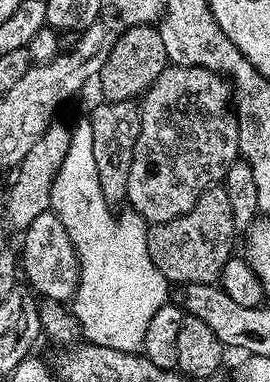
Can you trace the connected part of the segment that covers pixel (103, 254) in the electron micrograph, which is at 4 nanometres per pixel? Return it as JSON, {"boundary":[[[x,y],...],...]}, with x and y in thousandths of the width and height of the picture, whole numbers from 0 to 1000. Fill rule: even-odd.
{"boundary":[[[311,314],[267,340],[259,398],[244,398],[244,419],[230,419],[230,440],[207,453],[185,542],[189,558],[230,576],[230,597],[244,597],[296,683],[296,741],[259,809],[322,893],[511,927],[533,914],[541,856],[570,817],[626,788],[630,741],[556,681],[552,584],[485,545],[433,571],[411,547],[348,424],[341,322]]]}

